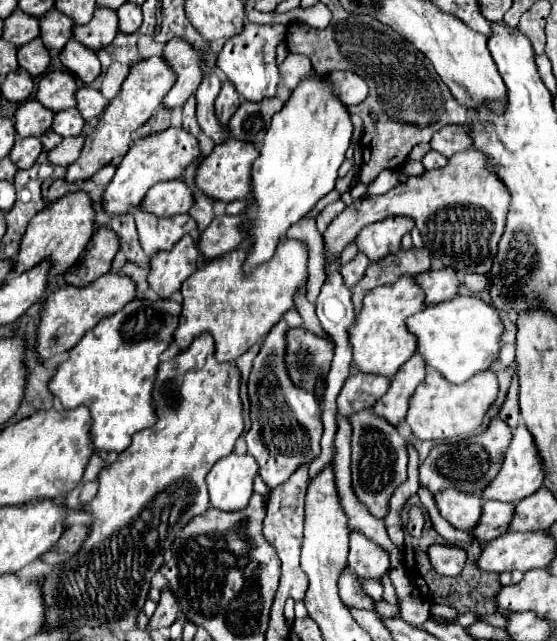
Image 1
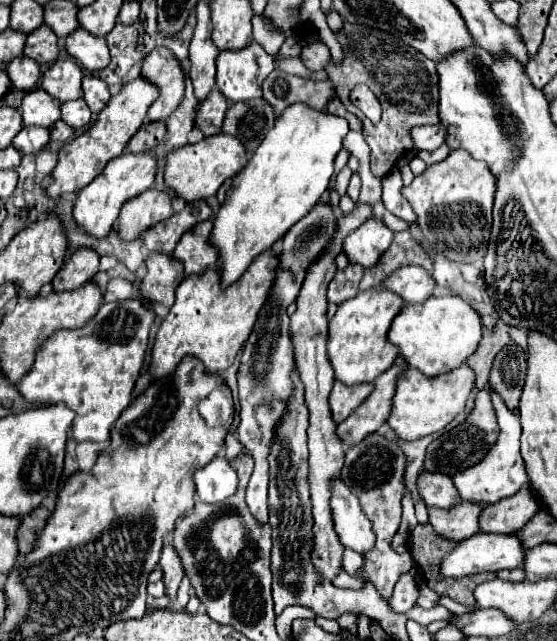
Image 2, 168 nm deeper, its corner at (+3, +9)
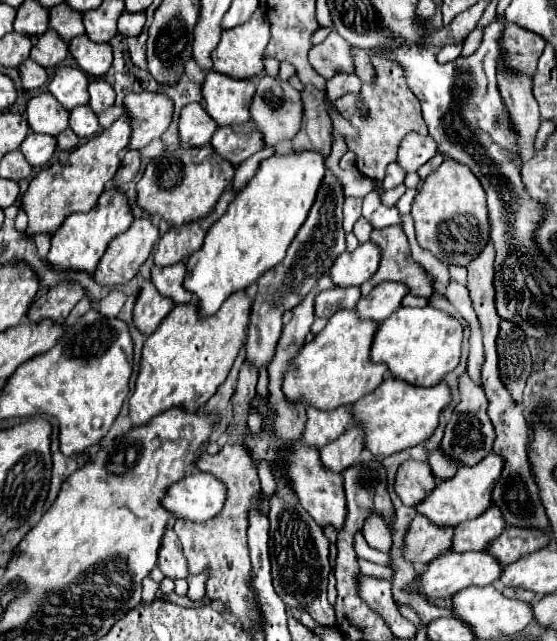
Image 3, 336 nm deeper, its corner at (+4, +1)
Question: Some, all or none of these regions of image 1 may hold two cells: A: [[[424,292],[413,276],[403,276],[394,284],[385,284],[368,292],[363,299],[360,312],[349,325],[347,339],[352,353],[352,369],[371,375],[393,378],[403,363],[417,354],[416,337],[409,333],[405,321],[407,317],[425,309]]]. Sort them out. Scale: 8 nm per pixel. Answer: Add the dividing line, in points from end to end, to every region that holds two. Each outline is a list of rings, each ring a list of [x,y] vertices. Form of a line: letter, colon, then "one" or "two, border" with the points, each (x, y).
A: one

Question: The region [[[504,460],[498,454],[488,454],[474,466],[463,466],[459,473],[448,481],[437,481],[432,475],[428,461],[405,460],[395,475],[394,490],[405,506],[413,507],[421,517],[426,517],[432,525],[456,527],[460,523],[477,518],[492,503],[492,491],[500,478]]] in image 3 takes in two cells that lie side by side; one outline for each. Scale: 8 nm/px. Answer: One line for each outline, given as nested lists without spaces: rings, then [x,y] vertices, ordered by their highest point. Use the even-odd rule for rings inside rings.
[[[488,454],[474,466],[463,466],[459,473],[448,481],[439,481],[431,493],[425,495],[421,502],[413,506],[416,513],[426,517],[432,525],[441,527],[456,527],[460,523],[477,518],[483,514],[492,503],[492,491],[497,479],[500,478],[504,460],[498,454]]]
[[[405,460],[395,475],[394,490],[405,506],[413,507],[437,486],[428,461]]]

